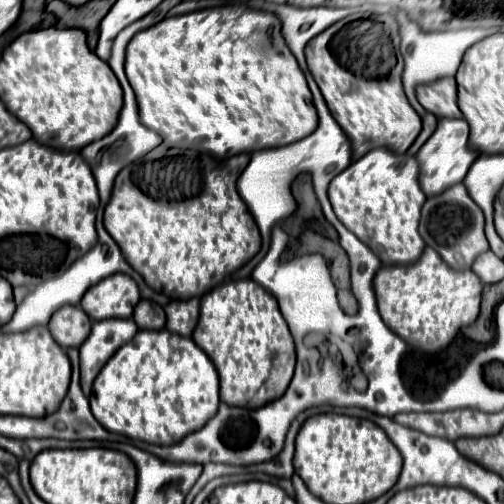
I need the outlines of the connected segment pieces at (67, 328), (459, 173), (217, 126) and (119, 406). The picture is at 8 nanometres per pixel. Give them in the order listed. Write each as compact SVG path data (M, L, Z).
M65 305L53 313L49 331L63 349L79 347L91 331L91 319L77 305Z
M447 117L439 119L435 133L427 139L427 143L417 153L419 185L427 197L435 193L443 193L443 189L449 189L451 185L463 181L463 177L467 175L467 169L479 155L467 145L467 139L469 139L469 125L465 119L447 119Z
M227 5L167 17L129 41L125 73L137 97L139 121L159 133L165 145L201 145L225 159L287 145L315 131L317 117L305 75L283 39L281 21L267 11Z
M167 329L139 331L105 363L89 399L95 419L107 431L155 445L173 445L217 413L219 375L191 337Z

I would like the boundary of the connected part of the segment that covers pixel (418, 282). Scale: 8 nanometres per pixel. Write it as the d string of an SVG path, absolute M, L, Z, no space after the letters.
M425 247L415 263L381 267L373 279L373 289L385 325L411 347L425 353L437 353L453 341L461 327L471 325L477 319L483 283L471 269L455 271L435 253L435 249Z

